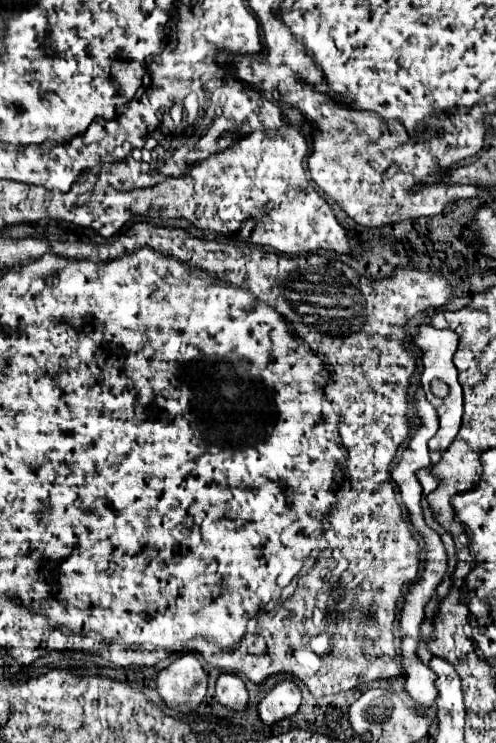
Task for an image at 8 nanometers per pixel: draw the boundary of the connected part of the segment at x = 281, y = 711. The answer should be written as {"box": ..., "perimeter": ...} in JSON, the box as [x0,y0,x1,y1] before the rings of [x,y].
{"box":[259,680,301,726],"perimeter":[[[283,680],[279,682],[259,704],[259,718],[263,724],[273,726],[285,718],[297,714],[301,706],[301,692],[295,682]]]}

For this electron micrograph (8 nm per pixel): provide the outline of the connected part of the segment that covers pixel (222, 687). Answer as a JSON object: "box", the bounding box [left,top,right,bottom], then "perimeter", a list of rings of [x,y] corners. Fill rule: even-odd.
{"box":[215,674,249,712],"perimeter":[[[221,674],[219,676],[215,698],[225,708],[237,710],[237,712],[243,712],[247,708],[247,702],[249,702],[247,688],[245,688],[243,680],[235,674]]]}

